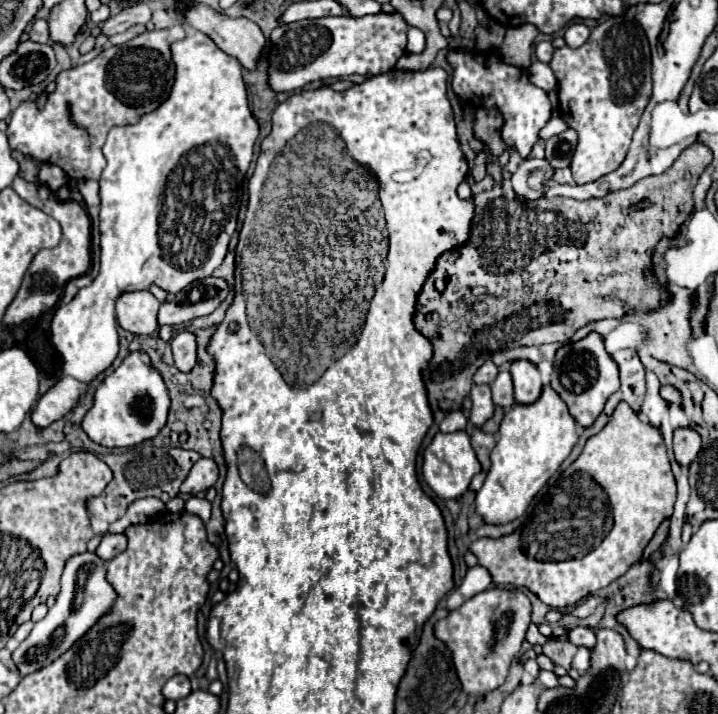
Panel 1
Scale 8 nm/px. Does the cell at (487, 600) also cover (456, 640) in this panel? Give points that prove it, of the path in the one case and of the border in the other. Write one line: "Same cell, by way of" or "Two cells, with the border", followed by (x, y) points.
Same cell, by way of (462, 637)

